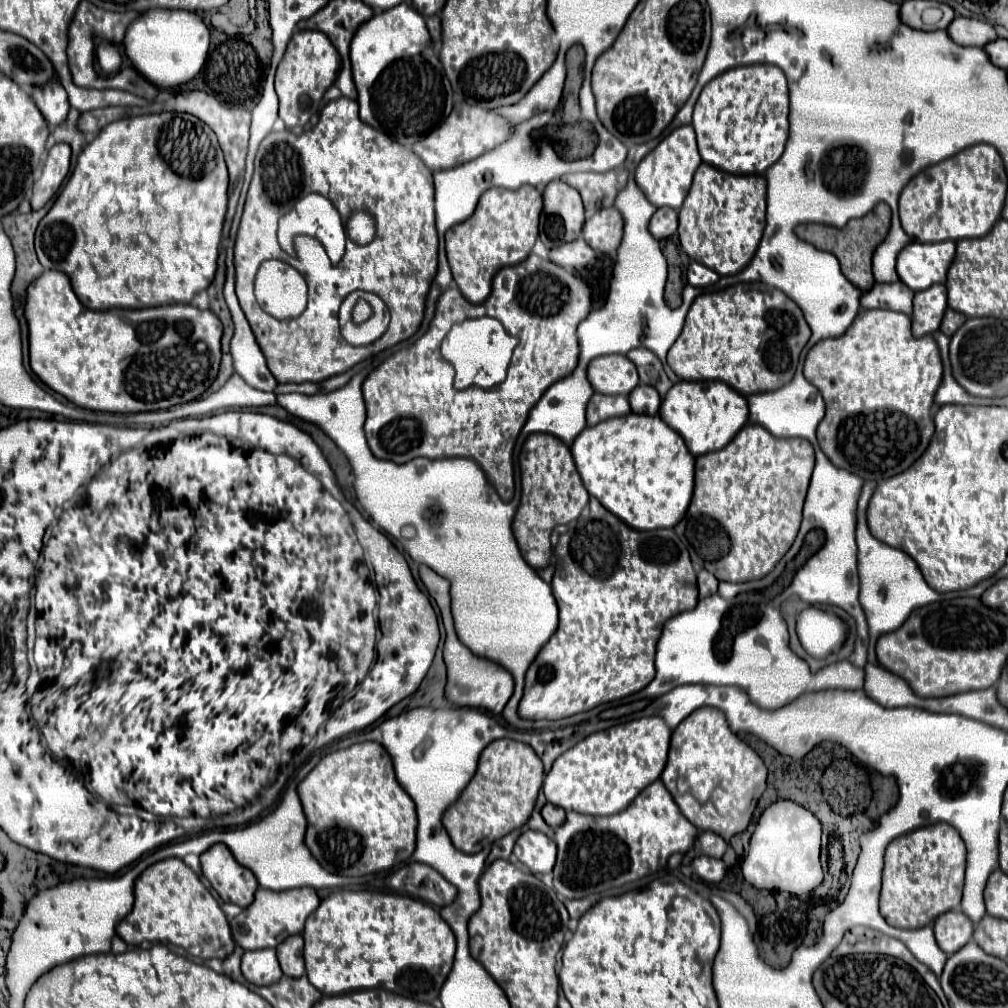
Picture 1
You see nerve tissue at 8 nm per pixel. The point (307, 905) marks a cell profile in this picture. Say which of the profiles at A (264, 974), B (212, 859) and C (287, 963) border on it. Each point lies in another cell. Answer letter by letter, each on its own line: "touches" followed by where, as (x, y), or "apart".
A: touches (260, 948)
B: touches (252, 900)
C: touches (288, 937)

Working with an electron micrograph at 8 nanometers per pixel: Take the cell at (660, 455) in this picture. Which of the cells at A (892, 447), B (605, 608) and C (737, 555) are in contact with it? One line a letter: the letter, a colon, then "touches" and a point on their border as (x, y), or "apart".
A: apart
B: touches (625, 521)
C: touches (692, 492)

